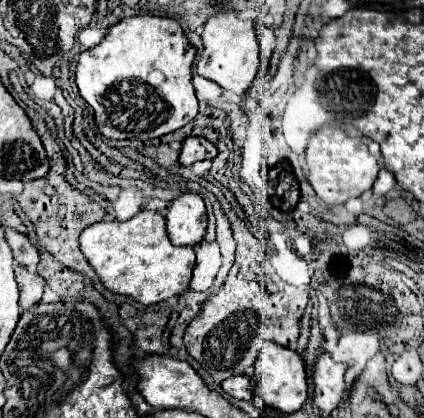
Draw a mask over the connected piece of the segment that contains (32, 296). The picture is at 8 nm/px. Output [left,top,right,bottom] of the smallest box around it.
[16,266,44,310]

